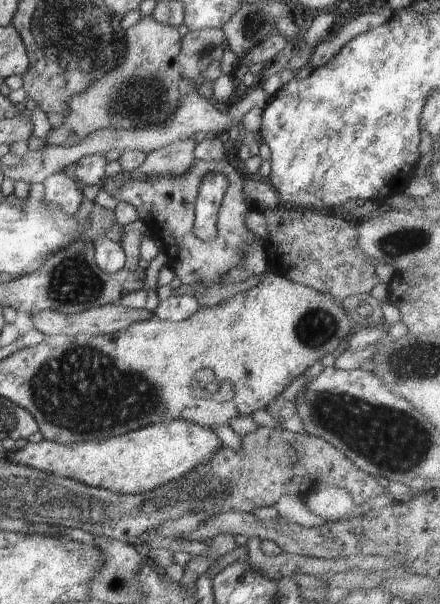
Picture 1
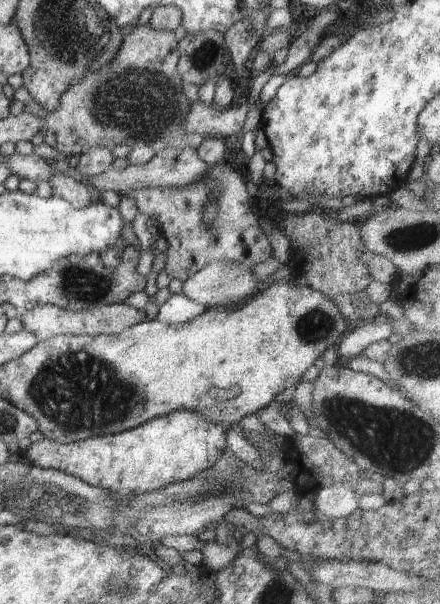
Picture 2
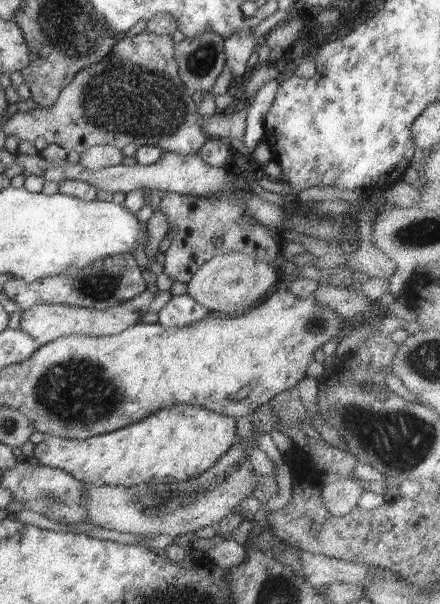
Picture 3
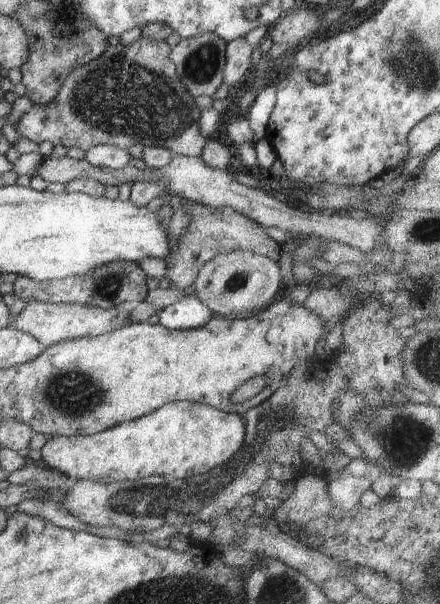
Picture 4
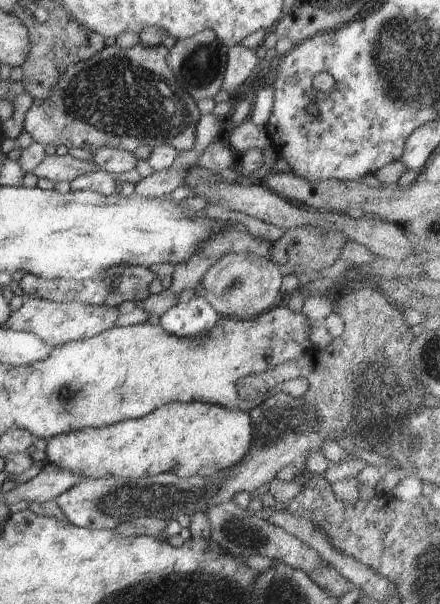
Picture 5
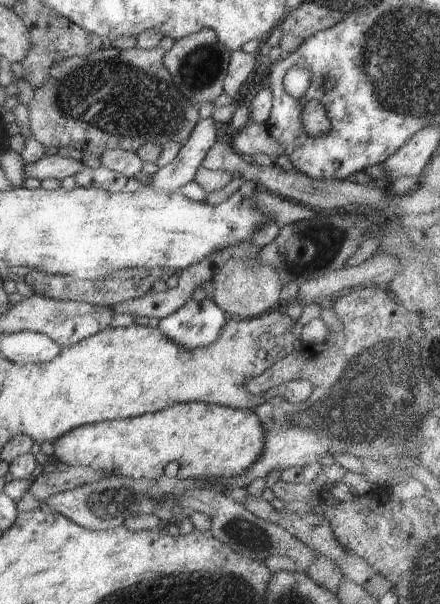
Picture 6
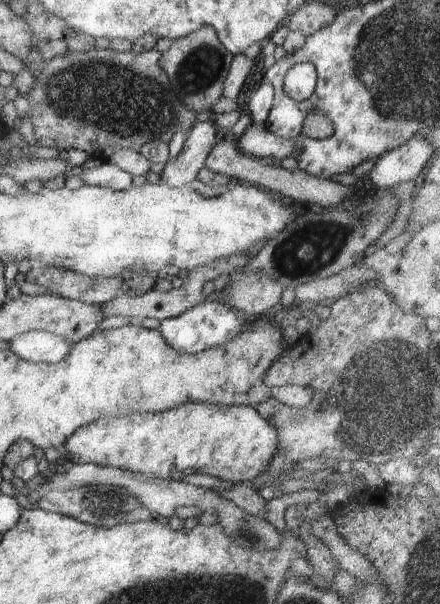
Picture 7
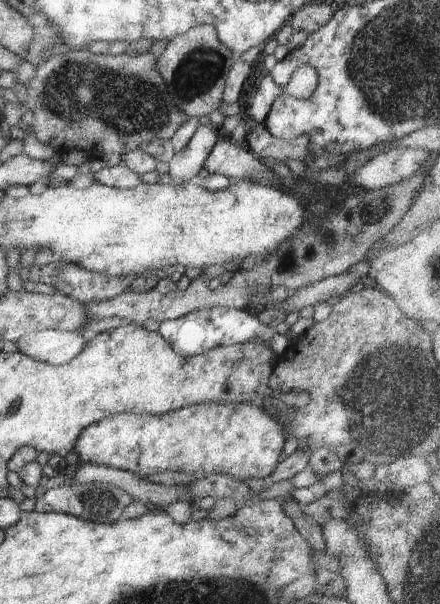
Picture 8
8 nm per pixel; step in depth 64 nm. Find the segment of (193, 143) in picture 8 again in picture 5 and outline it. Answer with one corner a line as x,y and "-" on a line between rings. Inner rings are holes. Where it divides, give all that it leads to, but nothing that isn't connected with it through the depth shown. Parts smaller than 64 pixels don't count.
213,112
201,116
195,129
195,144
192,149
182,151
170,168
155,171
136,184
135,193
140,197
166,197
185,182
187,173
197,166
205,149
219,137
222,119

